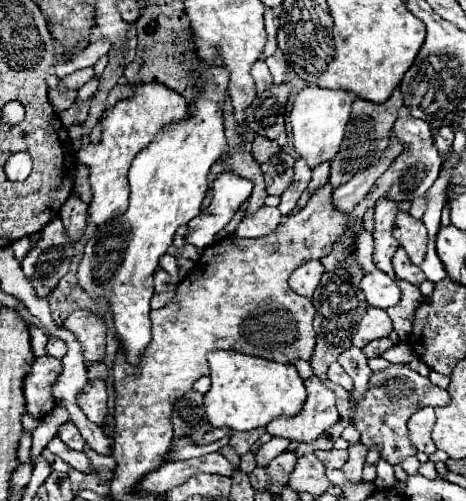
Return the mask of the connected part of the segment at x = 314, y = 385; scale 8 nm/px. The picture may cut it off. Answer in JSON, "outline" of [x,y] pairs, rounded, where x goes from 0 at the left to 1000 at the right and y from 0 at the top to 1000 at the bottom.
{"outline":[[[676,747],[655,758],[655,770],[663,786],[646,822],[633,830],[603,830],[599,838],[573,846],[573,862],[582,870],[667,882],[727,838],[719,814],[719,782]]]}

